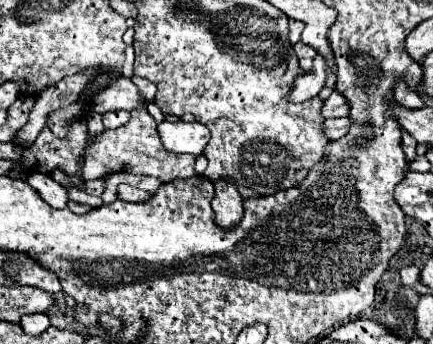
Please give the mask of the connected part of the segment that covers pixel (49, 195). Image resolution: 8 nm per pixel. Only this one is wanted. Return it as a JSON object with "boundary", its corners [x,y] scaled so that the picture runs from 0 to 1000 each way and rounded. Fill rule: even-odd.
{"boundary":[[[76,500],[76,506],[62,517],[62,529],[72,535],[72,547],[85,552],[85,564],[90,564],[113,599],[122,599],[122,605],[150,605],[150,593],[155,593],[155,581],[159,581],[159,576],[155,576],[155,552],[150,552],[141,535],[113,523],[113,506]]]}

